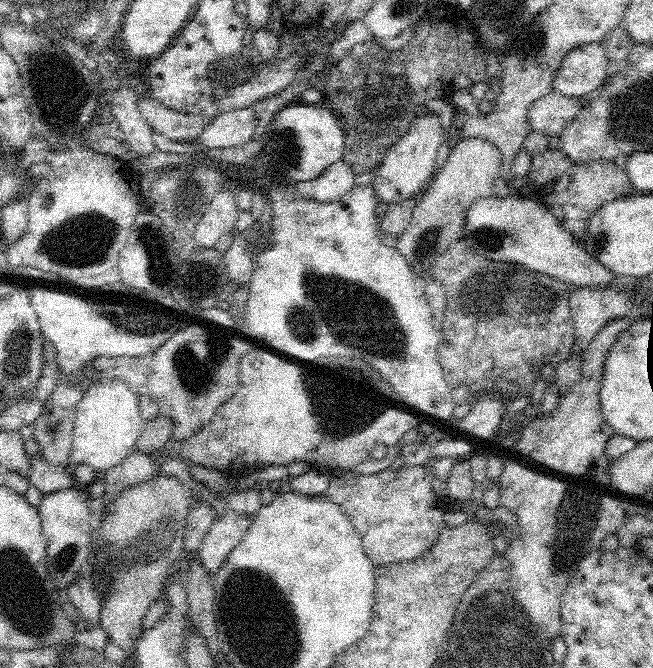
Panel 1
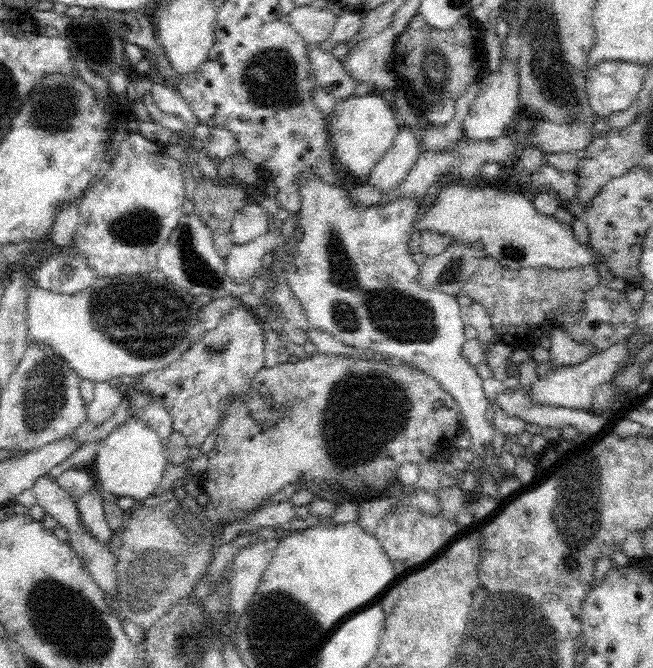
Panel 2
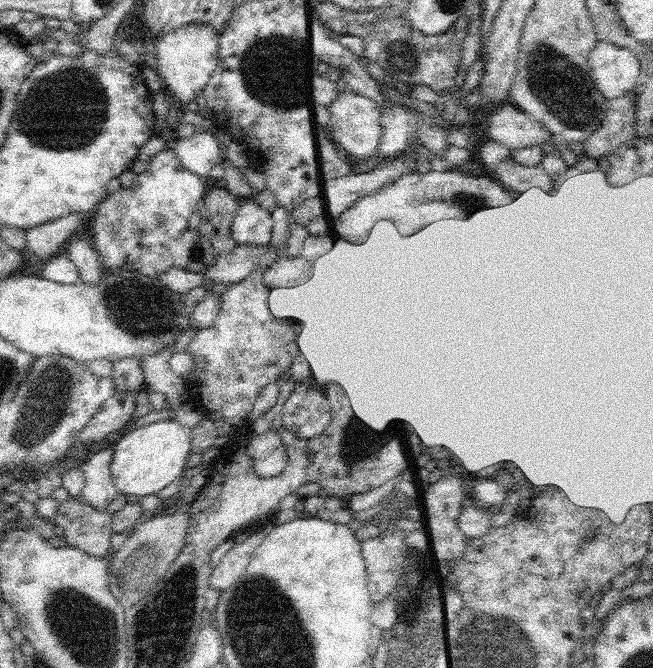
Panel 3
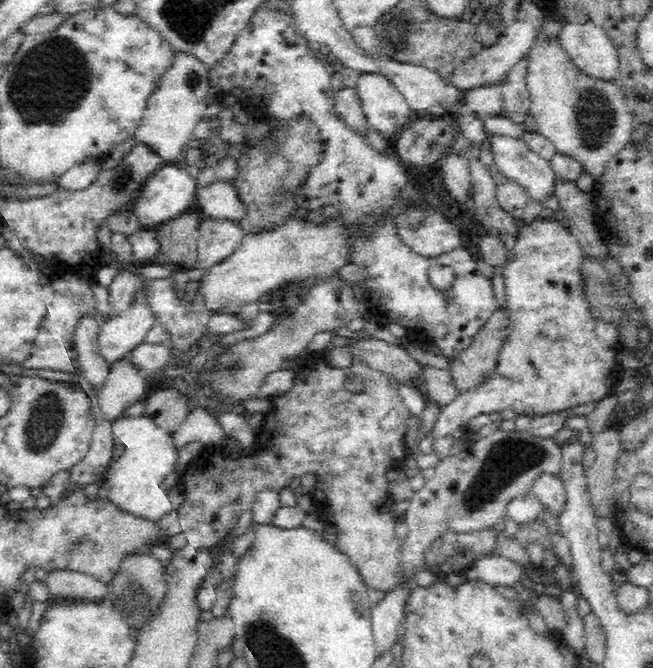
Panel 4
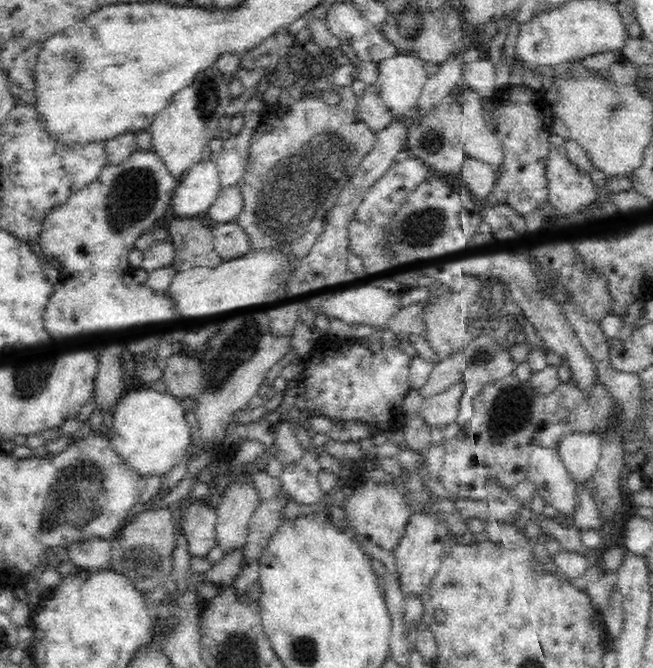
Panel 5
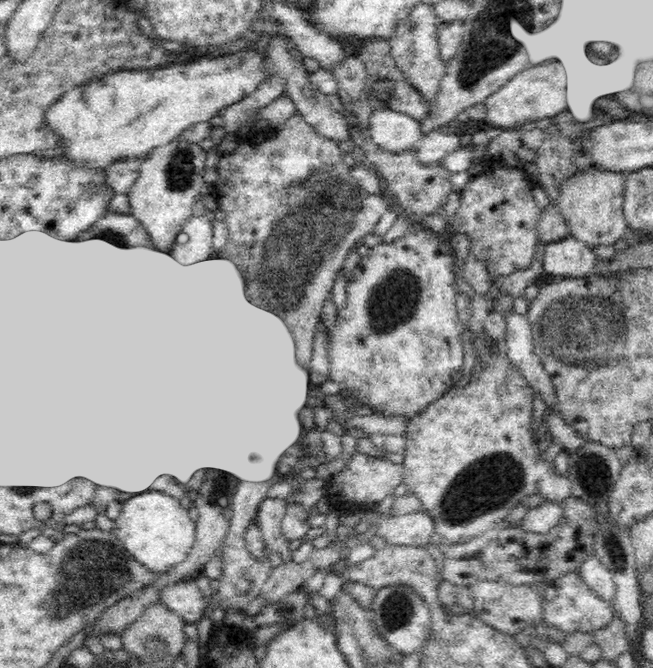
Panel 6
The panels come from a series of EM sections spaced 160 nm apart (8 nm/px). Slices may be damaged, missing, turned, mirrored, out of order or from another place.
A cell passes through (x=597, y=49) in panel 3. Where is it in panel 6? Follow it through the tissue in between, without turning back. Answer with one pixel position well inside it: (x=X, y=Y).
(x=535, y=93)

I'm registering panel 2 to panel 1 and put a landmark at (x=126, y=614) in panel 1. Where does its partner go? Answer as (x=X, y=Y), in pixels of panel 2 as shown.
(x=159, y=625)

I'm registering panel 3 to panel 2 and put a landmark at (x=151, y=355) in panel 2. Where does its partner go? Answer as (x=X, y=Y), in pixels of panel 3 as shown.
(x=173, y=347)

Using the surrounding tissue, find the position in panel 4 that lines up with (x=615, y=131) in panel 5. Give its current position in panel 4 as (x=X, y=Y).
(x=597, y=148)

